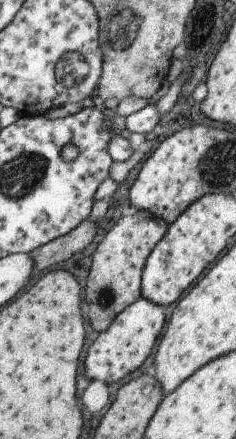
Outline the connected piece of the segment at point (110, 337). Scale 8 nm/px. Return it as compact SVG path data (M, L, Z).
M140 296L122 312L119 312L106 330L95 334L94 341L84 356L84 364L82 364L84 376L89 381L110 384L134 372L150 356L152 346L164 326L165 310L166 308Z

